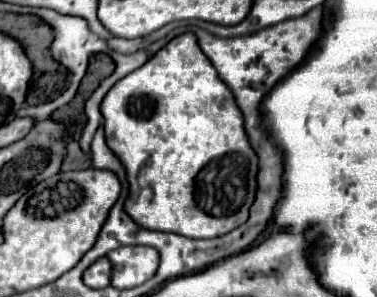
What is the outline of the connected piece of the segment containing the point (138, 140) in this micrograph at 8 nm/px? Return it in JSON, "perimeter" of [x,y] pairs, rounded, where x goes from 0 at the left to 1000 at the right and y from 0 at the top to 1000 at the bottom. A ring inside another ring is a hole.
{"perimeter":[[[515,114],[456,128],[382,222],[313,269],[276,323],[265,384],[276,397],[281,485],[324,545],[345,620],[329,707],[371,768],[467,781],[493,801],[578,801],[658,741],[658,700],[679,653],[679,519],[658,485],[615,310],[525,162]]]}

